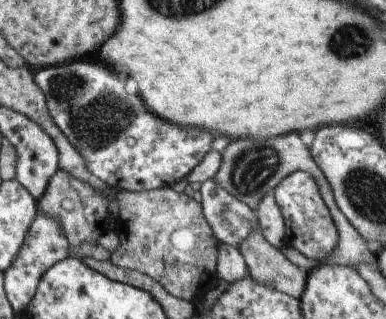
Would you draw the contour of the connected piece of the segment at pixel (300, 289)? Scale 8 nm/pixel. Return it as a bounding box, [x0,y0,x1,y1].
[237,229,307,299]

